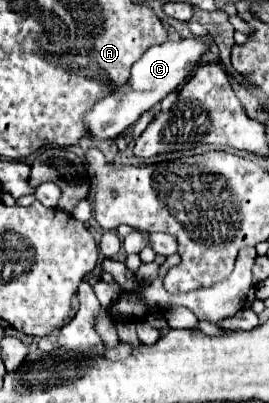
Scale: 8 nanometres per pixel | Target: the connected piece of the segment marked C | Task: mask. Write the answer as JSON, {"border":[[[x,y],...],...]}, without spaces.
{"border":[[[213,34],[207,36],[191,36],[181,40],[167,40],[163,44],[157,44],[149,48],[137,62],[135,70],[131,68],[131,78],[123,88],[117,88],[111,96],[111,102],[99,102],[91,112],[87,112],[87,128],[89,136],[93,138],[115,138],[123,134],[131,124],[139,120],[139,116],[153,106],[157,106],[169,92],[173,92],[201,62],[201,56],[209,50],[209,44],[213,42]]]}

